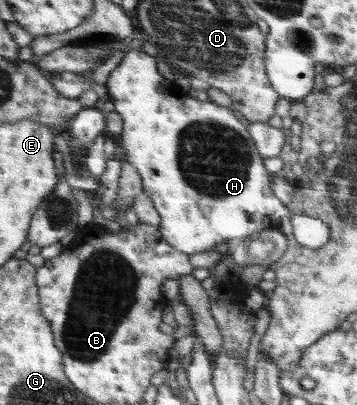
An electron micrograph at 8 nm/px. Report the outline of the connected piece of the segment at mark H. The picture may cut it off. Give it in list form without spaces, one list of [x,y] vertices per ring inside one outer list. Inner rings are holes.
[[[132,49],[126,51],[118,66],[112,71],[105,85],[107,95],[113,101],[116,113],[122,116],[124,121],[123,132],[117,142],[125,150],[126,162],[131,163],[141,175],[143,183],[143,192],[152,199],[157,211],[160,214],[161,221],[158,229],[162,232],[162,236],[167,242],[175,247],[178,251],[182,251],[189,256],[192,254],[204,253],[210,251],[219,243],[228,242],[231,239],[248,239],[252,234],[262,230],[279,228],[284,218],[290,217],[291,213],[286,205],[284,205],[274,193],[270,191],[270,175],[262,165],[262,158],[258,155],[254,147],[254,139],[250,139],[246,127],[232,115],[230,109],[220,105],[214,105],[213,102],[196,101],[188,95],[180,95],[178,97],[178,85],[174,85],[172,81],[164,79],[158,71],[156,71],[156,61],[154,57],[142,53],[142,50]]]

